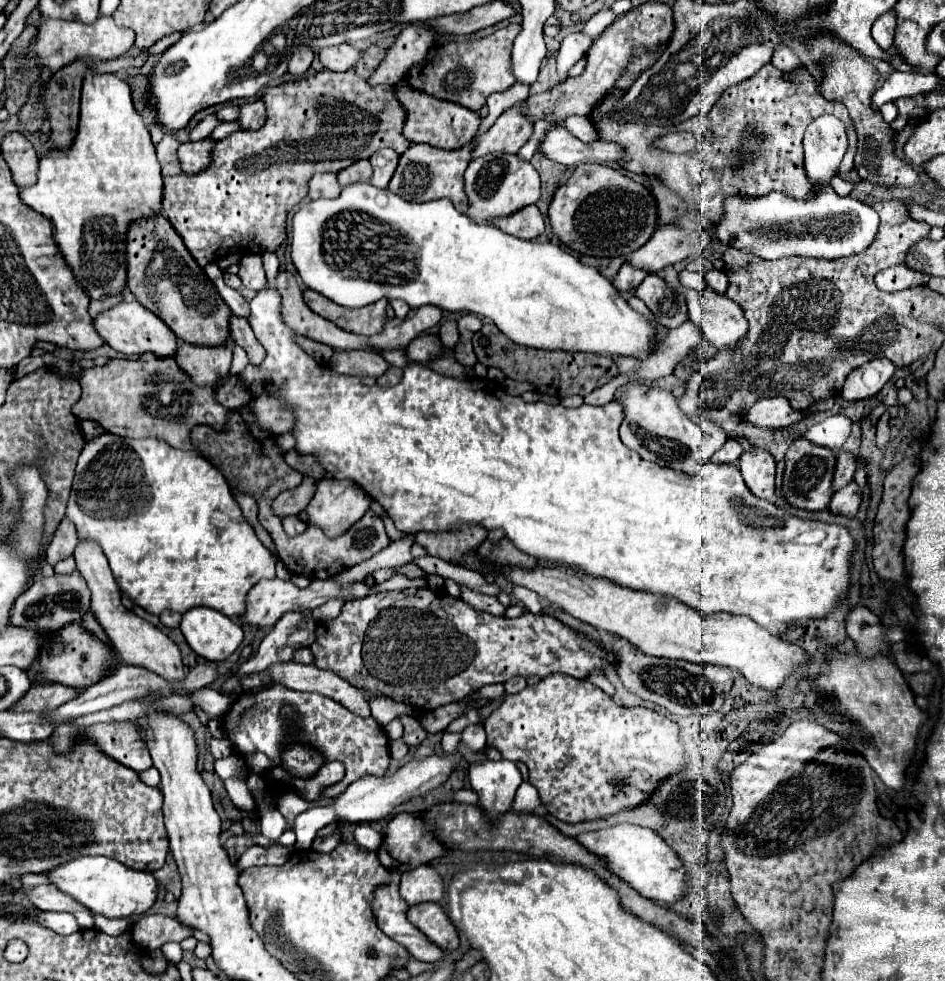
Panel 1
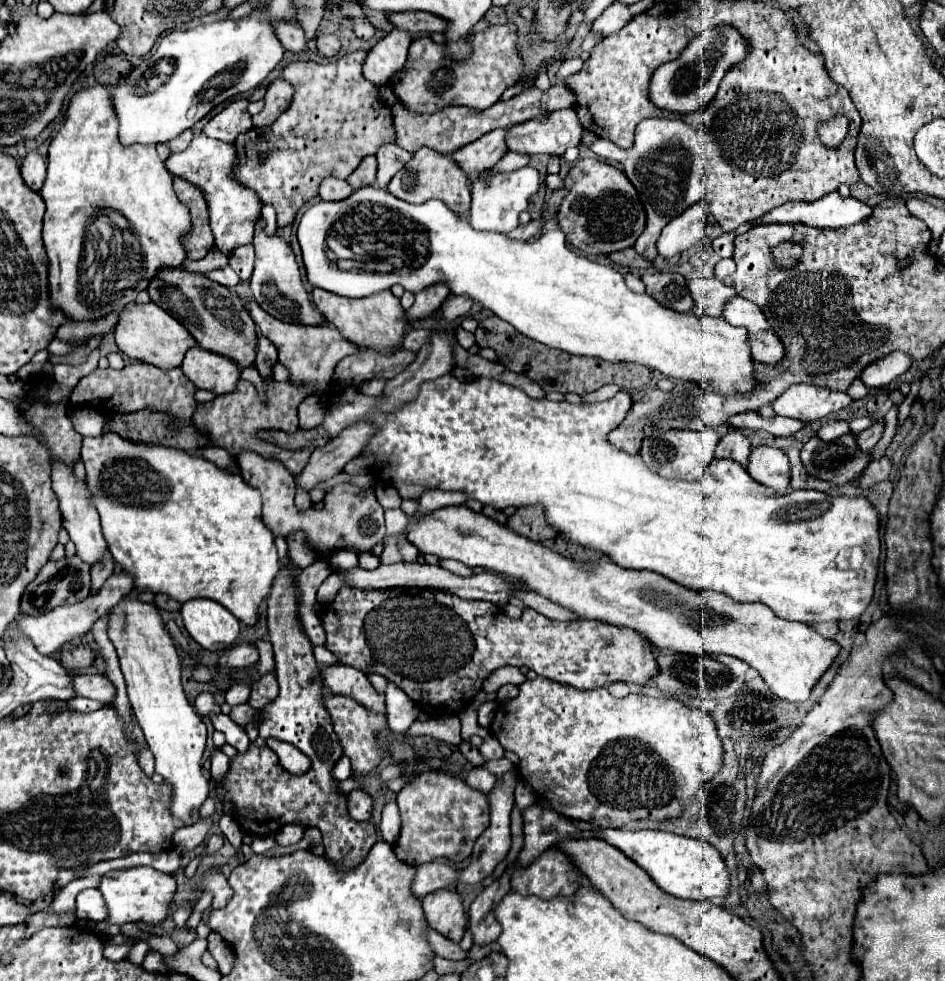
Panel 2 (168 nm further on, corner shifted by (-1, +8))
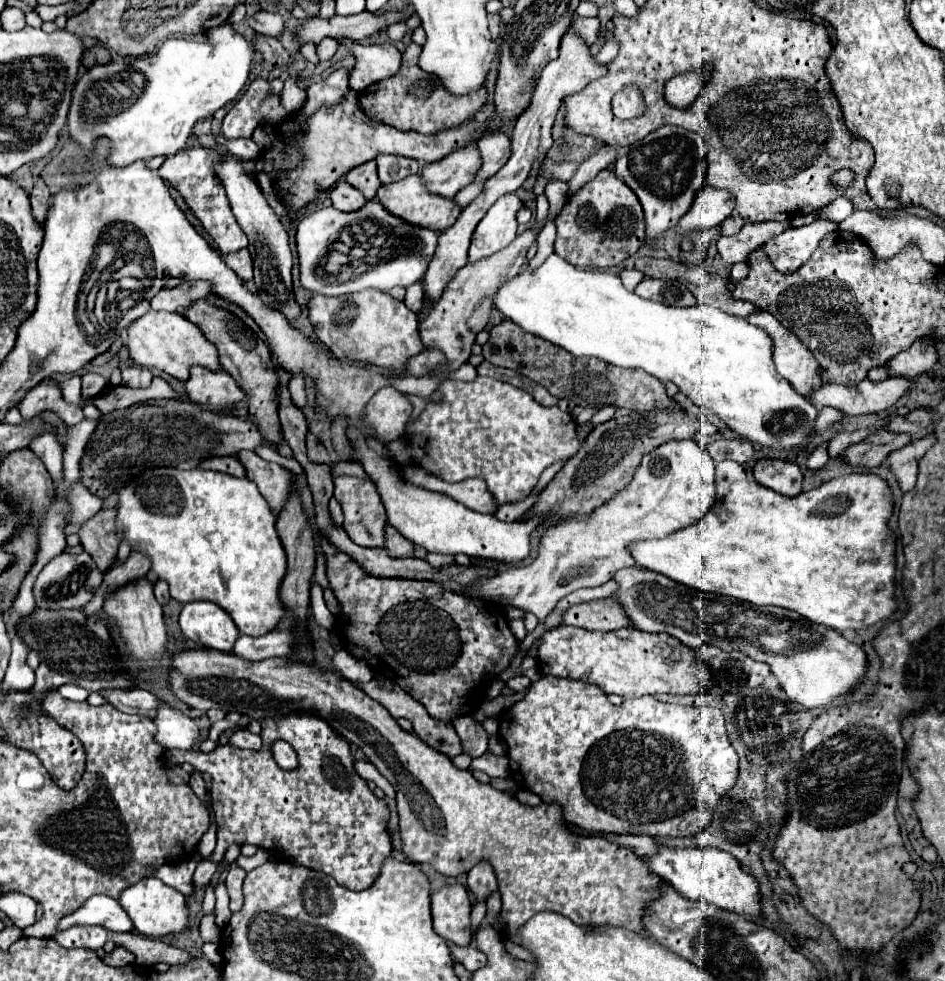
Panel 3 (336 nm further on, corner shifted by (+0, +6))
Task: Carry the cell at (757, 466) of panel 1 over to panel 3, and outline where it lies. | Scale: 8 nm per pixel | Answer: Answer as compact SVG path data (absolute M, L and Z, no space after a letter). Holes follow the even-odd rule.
M758 460L754 466L754 478L758 484L794 498L802 492L802 470L794 462L786 460Z

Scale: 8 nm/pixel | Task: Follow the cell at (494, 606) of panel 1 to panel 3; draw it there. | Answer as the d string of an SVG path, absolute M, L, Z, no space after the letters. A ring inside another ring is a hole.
M426 554L426 558L424 558L426 562L430 562L434 568L442 568L442 566L446 566L446 564L454 564L454 556L446 556L446 554Z

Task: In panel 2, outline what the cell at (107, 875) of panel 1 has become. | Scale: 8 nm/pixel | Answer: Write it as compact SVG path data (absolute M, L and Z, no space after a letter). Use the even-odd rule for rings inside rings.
M135 866L125 870L111 870L101 876L99 890L107 904L107 920L99 924L91 924L93 928L105 932L111 924L125 924L125 922L147 922L147 924L159 924L169 908L169 902L175 894L175 876L159 872L149 866Z

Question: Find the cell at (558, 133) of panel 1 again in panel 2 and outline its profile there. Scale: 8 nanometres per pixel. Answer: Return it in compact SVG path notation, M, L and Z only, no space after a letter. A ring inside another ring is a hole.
M573 108L551 112L545 120L529 120L515 124L507 132L507 146L525 154L563 156L563 152L581 142L583 126Z

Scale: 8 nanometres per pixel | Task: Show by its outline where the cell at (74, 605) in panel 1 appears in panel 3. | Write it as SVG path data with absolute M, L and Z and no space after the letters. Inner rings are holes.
M62 552L54 560L50 560L44 566L44 570L38 574L38 580L34 584L36 606L44 608L44 610L48 610L48 608L52 608L52 610L82 608L82 606L86 606L86 602L90 602L90 598L94 596L94 590L98 590L98 584L102 584L102 578L104 578L104 574L98 570L98 566L94 566L94 560L90 558L90 554Z

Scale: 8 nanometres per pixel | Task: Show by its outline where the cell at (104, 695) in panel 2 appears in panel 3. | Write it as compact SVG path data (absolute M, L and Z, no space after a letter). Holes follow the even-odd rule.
M134 688L128 692L122 690L104 690L102 692L110 704L114 708L118 708L120 712L126 714L142 714L142 716L150 716L154 714L154 706L158 706L158 698L142 688Z

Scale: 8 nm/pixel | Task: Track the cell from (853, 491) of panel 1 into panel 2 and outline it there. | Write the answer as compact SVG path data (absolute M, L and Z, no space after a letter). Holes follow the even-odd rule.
M881 458L881 460L873 460L867 464L867 468L861 472L861 478L857 480L857 486L859 488L871 488L875 486L877 482L885 480L889 476L889 470L891 470L891 462L887 458Z

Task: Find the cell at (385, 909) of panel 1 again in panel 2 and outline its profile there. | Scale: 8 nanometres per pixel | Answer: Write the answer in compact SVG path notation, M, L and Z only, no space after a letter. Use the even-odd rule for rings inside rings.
M427 930L427 942L431 944L431 948L433 948L433 952L437 954L437 956L441 956L441 958L449 958L449 960L463 960L467 954L455 944L455 942L451 942L449 938L445 938L445 936L441 936L439 932L435 932L435 930Z

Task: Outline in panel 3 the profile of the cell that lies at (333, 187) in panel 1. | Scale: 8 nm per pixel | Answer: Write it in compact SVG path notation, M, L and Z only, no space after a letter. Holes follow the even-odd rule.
M342 180L330 190L330 202L334 208L342 212L354 212L366 204L366 198L358 190L354 190L348 182Z

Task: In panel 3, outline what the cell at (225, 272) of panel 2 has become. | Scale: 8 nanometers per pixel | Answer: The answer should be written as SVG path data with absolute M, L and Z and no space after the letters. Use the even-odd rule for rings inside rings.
M202 280L196 282L182 282L174 288L164 288L152 298L152 310L166 310L166 312L184 312L196 300L206 298L210 294L210 286Z

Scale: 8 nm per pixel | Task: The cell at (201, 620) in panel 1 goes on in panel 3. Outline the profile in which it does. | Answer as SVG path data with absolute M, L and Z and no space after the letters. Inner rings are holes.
M188 602L180 612L180 628L184 636L194 640L198 646L230 652L240 632L218 604L212 602Z

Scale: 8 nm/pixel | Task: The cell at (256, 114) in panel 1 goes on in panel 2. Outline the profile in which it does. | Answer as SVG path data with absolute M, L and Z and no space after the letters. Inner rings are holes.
M277 78L273 80L269 86L267 86L267 92L265 92L265 106L263 110L253 116L253 126L255 128L263 128L263 126L269 126L273 124L275 118L279 118L279 114L283 114L291 102L291 96L293 96L293 86L287 84L285 80Z

